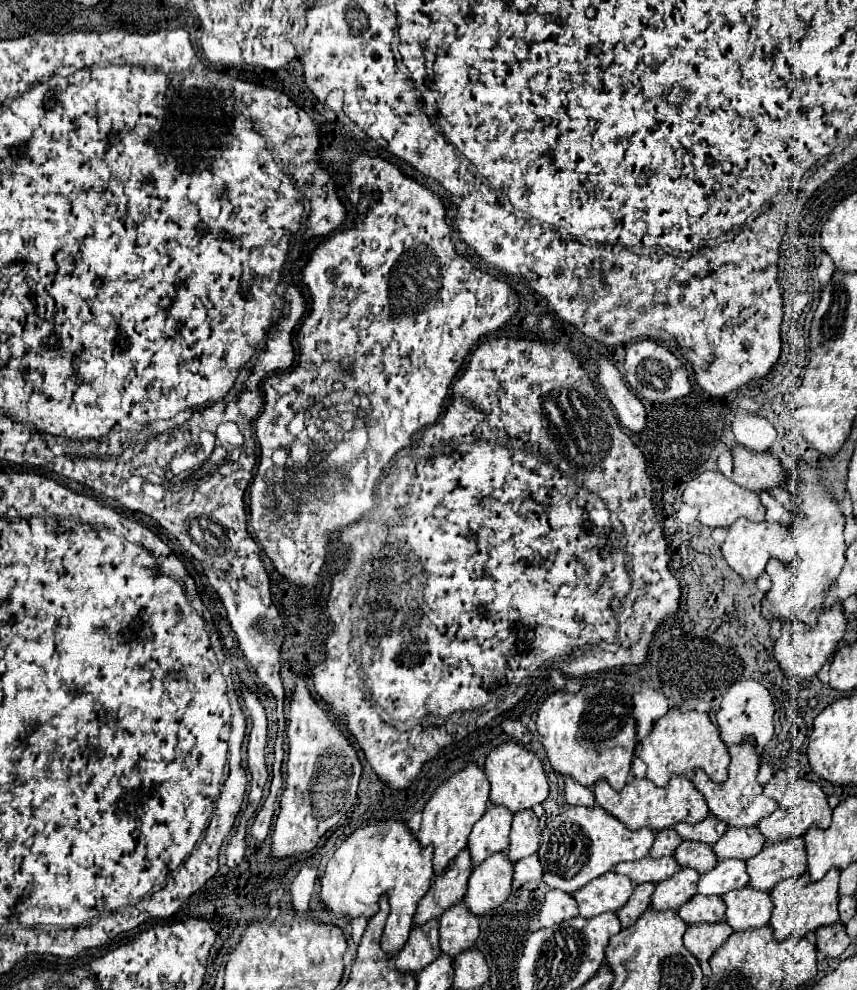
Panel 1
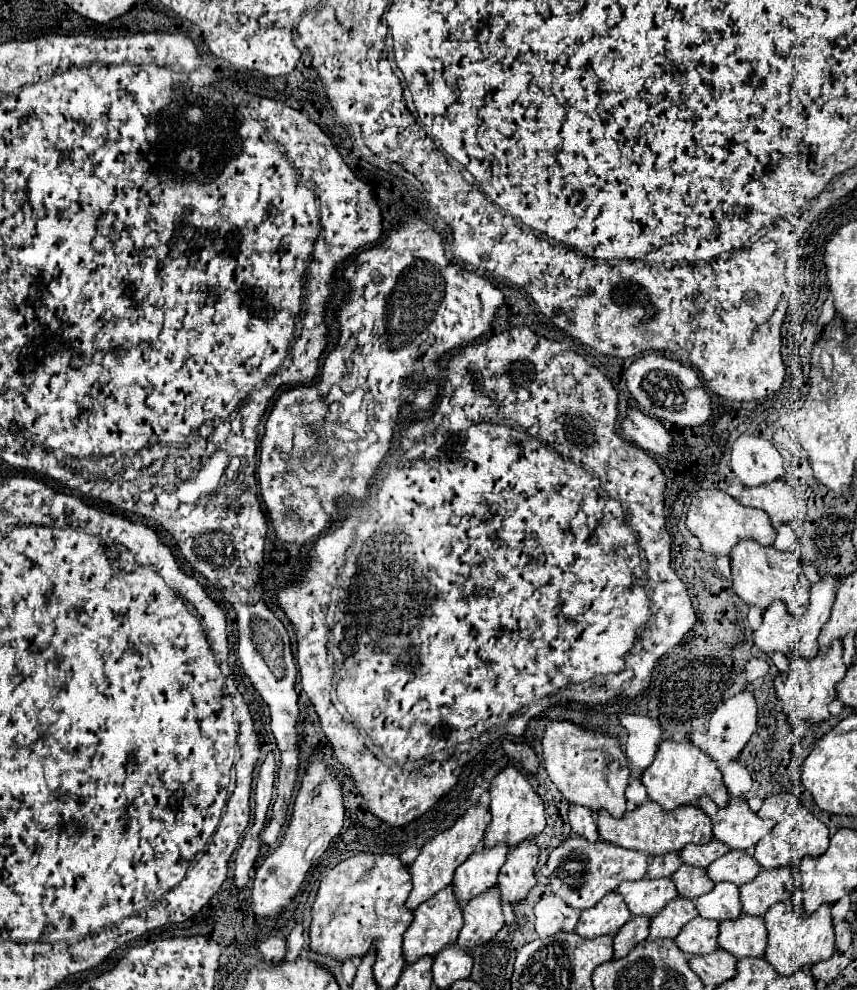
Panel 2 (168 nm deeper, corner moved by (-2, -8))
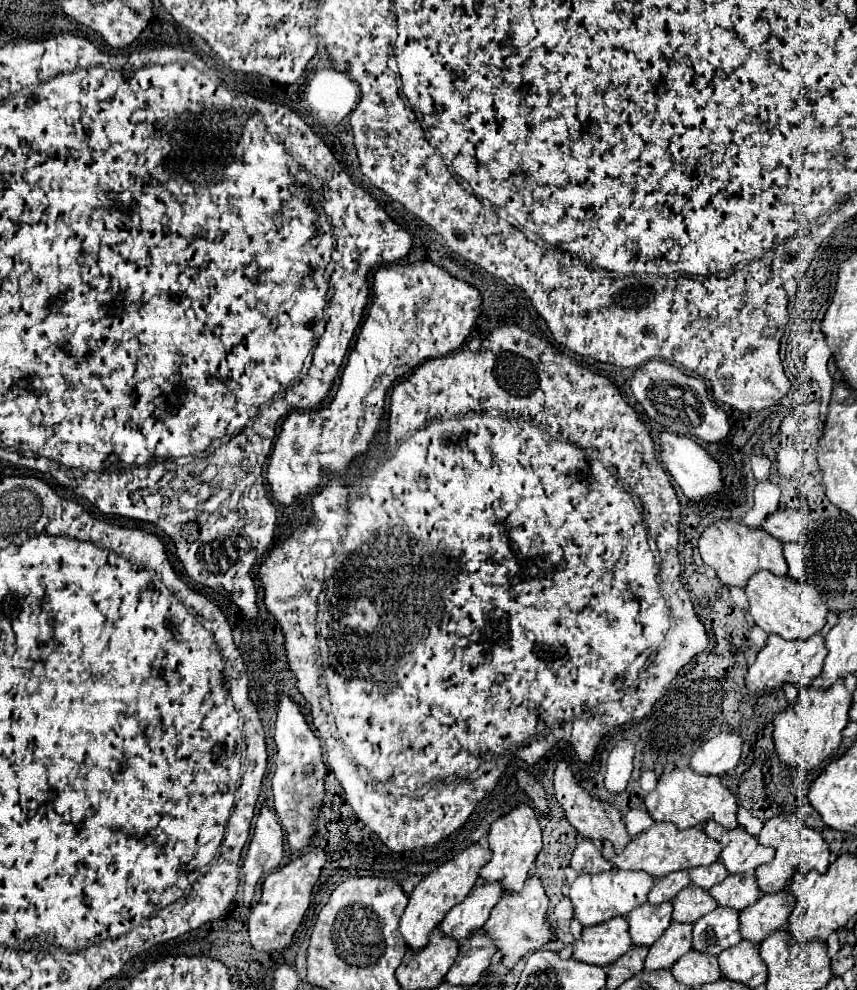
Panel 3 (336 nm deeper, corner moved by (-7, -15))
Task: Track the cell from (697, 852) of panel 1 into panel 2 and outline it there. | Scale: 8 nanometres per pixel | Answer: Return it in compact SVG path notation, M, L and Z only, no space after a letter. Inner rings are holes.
M686 863L672 875L672 881L676 883L678 893L690 899L700 897L714 887L714 881L706 875L706 869L686 865Z

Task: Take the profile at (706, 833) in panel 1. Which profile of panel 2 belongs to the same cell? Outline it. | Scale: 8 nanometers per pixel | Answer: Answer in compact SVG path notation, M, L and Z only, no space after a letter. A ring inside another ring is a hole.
M712 839L710 843L704 843L704 845L686 845L682 851L680 851L680 857L684 863L688 865L696 865L696 867L708 867L714 859L726 855L730 851L730 847L726 847L726 843L722 841L716 841Z

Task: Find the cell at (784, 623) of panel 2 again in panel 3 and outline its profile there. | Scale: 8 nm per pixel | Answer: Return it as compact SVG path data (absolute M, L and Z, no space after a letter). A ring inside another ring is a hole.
M815 634L805 642L791 642L791 640L783 640L781 636L769 636L765 648L757 654L755 664L749 666L749 672L745 676L749 698L759 698L763 694L777 692L785 684L795 684L799 690L811 686L811 682L821 672L825 656L827 656L827 648L823 644L821 634Z

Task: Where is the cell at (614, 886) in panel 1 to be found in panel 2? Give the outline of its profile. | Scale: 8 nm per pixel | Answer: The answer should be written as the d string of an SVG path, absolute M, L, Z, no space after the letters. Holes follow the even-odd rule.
M618 891L606 893L602 901L594 907L584 909L580 921L576 925L576 933L582 937L598 937L598 935L616 935L618 929L632 917L628 907L622 901Z

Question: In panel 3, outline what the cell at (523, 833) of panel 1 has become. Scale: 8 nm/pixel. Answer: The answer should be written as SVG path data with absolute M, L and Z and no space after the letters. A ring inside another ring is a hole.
M537 876L527 878L527 884L523 886L523 890L515 892L515 896L501 896L497 906L491 910L491 916L485 922L483 930L493 940L495 948L501 952L501 962L507 970L513 970L517 960L523 958L527 952L539 950L547 942L555 940L551 924L547 920L547 910L549 910L549 898Z

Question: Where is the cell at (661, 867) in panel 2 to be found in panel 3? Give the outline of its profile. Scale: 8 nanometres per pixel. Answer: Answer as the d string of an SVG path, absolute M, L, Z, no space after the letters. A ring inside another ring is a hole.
M673 872L671 876L665 876L663 880L657 880L653 890L649 892L649 904L663 904L671 902L685 886L689 886L689 874L687 872Z

